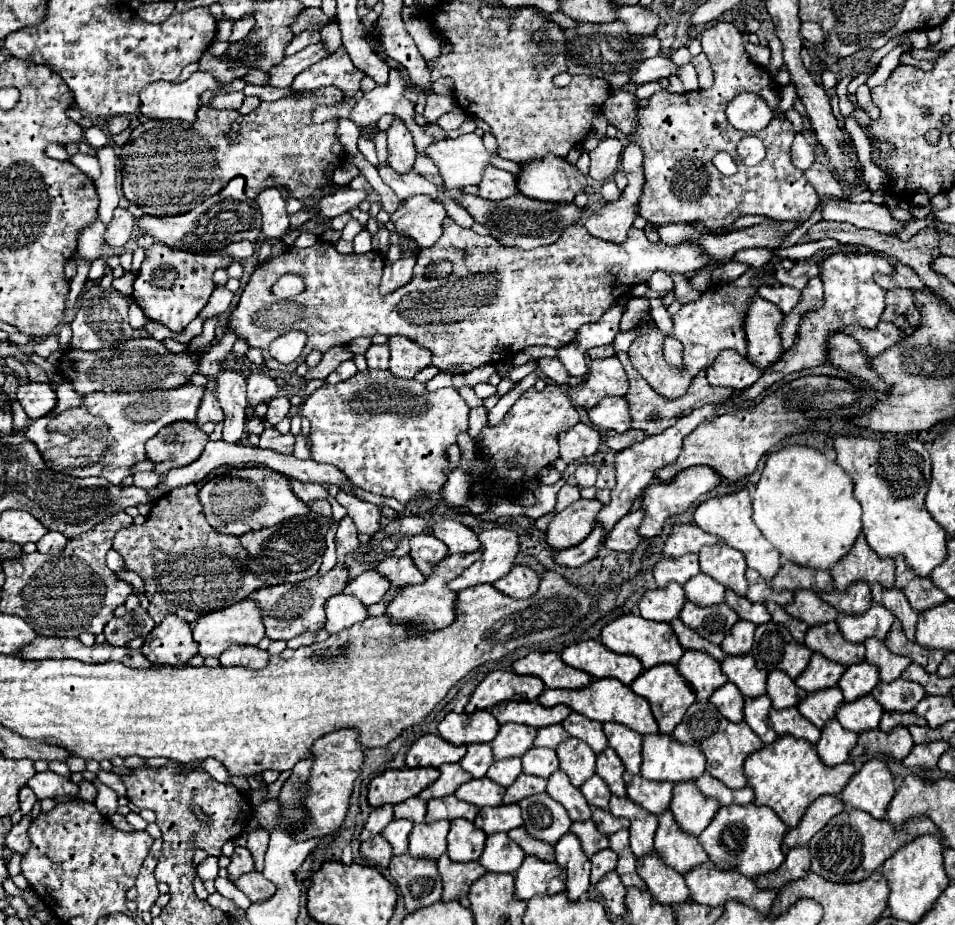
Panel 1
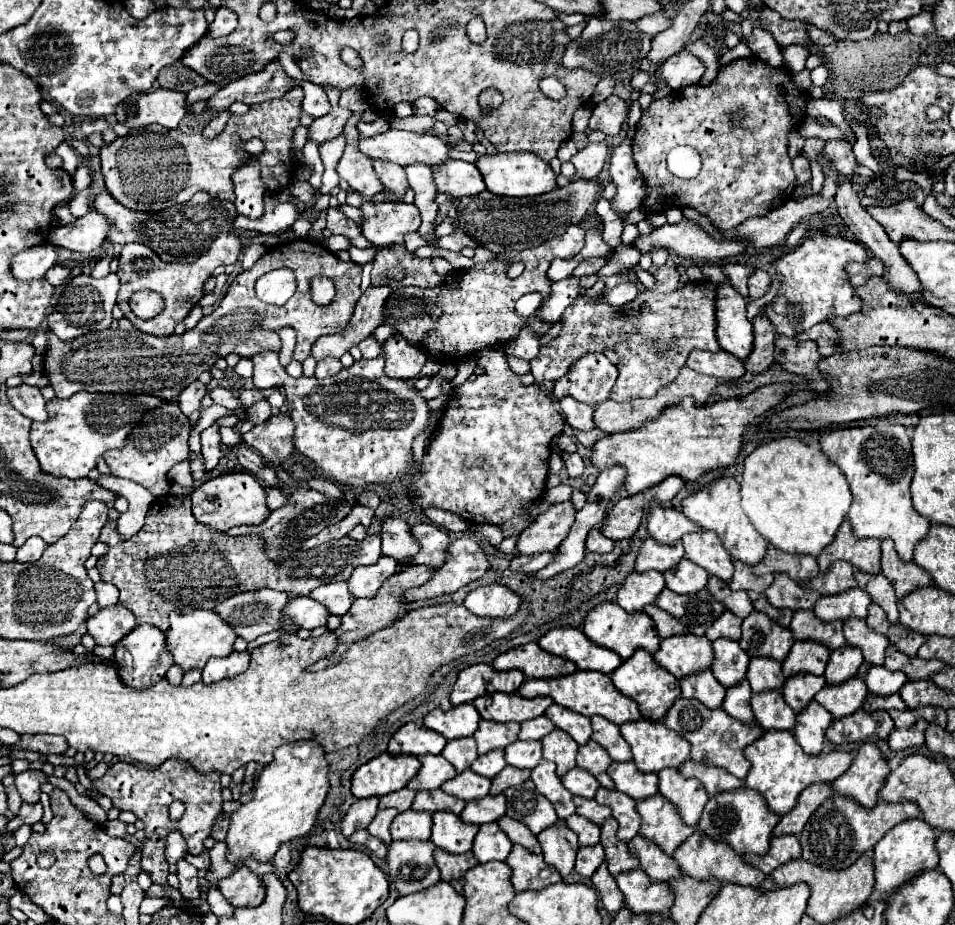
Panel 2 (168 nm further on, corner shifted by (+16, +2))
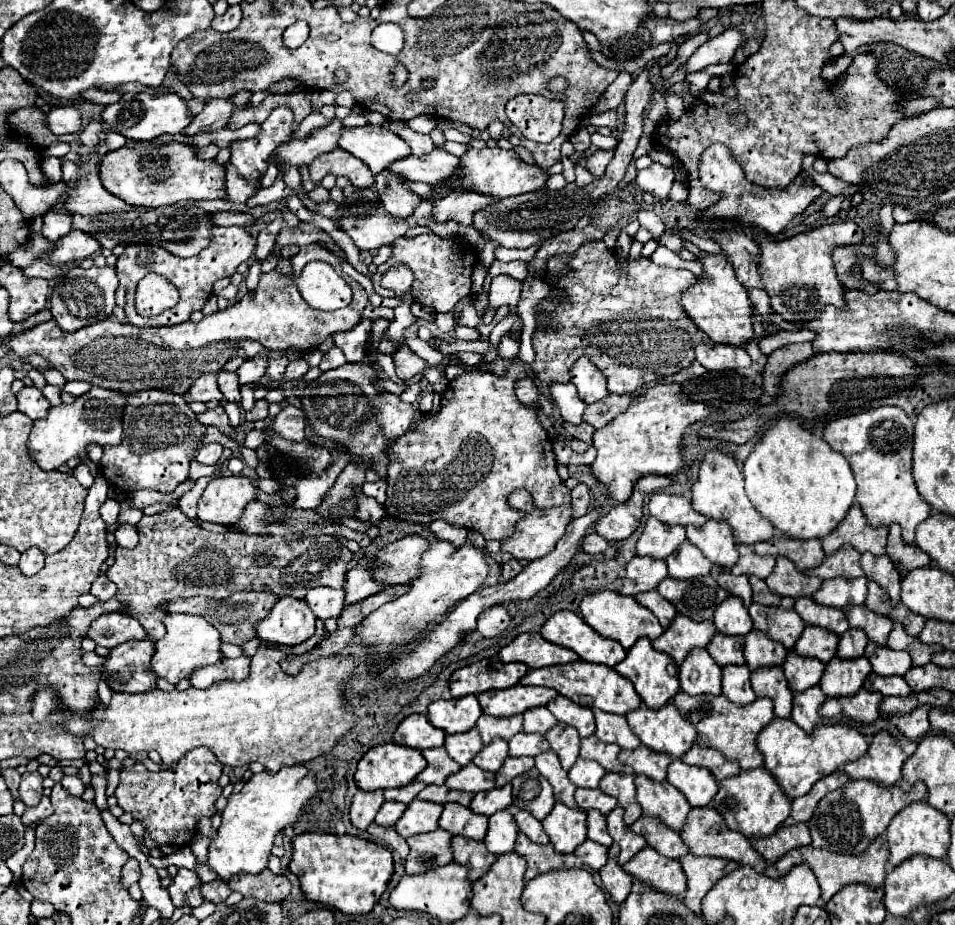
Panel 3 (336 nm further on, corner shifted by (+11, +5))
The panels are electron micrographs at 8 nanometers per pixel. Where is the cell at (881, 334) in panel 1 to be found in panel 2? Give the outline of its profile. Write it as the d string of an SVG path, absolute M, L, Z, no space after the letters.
M820 322L820 324L808 328L806 332L798 334L796 340L798 340L798 342L804 342L804 340L816 342L818 352L820 352L822 356L832 356L834 352L840 352L840 350L842 350L840 346L836 346L838 336L836 336L836 330L834 330L828 322Z

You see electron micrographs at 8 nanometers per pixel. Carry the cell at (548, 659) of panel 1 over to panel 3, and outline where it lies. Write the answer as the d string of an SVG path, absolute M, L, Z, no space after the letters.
M523 633L499 651L499 659L503 663L519 661L525 663L529 669L539 669L549 665L573 663L579 657L571 649L545 641L539 633Z

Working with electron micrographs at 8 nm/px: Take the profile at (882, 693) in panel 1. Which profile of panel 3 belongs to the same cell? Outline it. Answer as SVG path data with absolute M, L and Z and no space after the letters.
M875 643L867 645L865 657L869 659L873 673L881 677L905 675L911 669L911 657L905 651L893 651L889 647L879 647Z

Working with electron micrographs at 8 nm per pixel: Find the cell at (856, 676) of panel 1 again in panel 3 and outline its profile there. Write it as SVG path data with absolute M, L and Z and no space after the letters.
M849 629L841 635L839 647L837 647L837 657L839 659L857 659L863 655L867 647L867 637L861 629Z

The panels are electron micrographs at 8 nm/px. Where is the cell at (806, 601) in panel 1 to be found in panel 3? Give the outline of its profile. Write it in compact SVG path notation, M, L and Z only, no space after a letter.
M777 557L777 565L773 573L765 579L765 583L773 593L781 597L799 599L799 597L813 597L823 581L817 577L803 575L801 571L795 569L795 565L789 559Z

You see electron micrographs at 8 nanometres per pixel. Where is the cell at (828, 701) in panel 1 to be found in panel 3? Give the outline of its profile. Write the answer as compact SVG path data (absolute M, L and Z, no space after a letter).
M789 651L785 663L783 663L783 671L789 683L789 689L795 693L807 691L815 685L819 685L821 675L823 675L825 665L821 665L817 659L807 659L807 657L799 657L793 651Z

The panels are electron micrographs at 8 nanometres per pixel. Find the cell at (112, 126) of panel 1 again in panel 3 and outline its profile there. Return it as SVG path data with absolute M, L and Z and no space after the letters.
M89 121L89 123L83 127L83 131L81 131L81 135L79 135L79 141L81 141L85 147L95 147L95 145L99 143L103 131L105 131L105 123L101 123L101 121Z

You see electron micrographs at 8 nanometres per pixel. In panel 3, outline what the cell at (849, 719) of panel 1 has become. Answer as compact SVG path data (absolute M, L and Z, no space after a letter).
M833 657L825 667L819 687L821 691L825 691L827 697L835 697L835 699L851 697L863 687L869 673L871 673L871 665L865 657L851 659L851 661Z

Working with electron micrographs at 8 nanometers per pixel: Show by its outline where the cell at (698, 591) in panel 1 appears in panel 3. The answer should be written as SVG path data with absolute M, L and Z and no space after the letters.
M685 541L677 555L673 553L667 559L667 567L669 567L669 577L679 579L679 581L687 581L687 579L695 579L695 577L705 577L711 571L711 563L709 559L697 551L695 545L691 545L689 541Z

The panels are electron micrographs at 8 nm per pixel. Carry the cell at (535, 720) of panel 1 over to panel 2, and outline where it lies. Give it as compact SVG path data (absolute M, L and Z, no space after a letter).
M506 692L486 694L474 700L474 706L480 712L480 716L484 720L494 722L524 722L542 716L550 704L552 698L548 696L522 698L520 694L506 694Z

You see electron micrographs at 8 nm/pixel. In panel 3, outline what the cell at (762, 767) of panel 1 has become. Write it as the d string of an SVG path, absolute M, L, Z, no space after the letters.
M773 719L757 739L757 749L765 757L763 769L767 769L789 799L805 795L821 777L841 769L845 763L863 757L867 751L867 739L851 725L821 725L815 727L813 735L807 735L791 719Z

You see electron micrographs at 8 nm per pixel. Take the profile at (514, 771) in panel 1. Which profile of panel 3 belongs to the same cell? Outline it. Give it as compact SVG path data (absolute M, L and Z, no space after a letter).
M493 739L493 743L485 745L473 759L473 763L485 771L499 771L499 767L503 765L505 757L509 757L507 753L507 741L503 739Z

